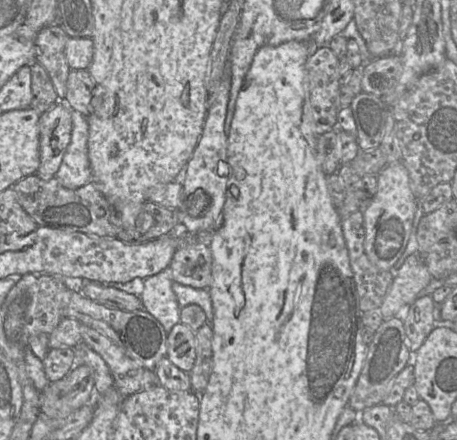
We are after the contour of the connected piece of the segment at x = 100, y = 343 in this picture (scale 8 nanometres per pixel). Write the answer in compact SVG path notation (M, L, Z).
M81 324L80 331L82 342L99 354L108 365L115 387L122 397L159 385L154 370L147 369L129 358L105 335L85 324Z

